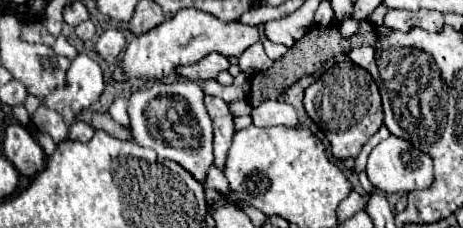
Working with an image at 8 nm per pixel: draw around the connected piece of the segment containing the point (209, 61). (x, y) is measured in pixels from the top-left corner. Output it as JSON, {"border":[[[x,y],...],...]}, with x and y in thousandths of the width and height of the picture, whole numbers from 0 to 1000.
{"border":[[[456,232],[456,241],[438,250],[430,276],[387,294],[382,320],[400,346],[413,346],[413,355],[430,355],[430,346],[443,355],[443,346],[464,346],[469,320],[482,303],[495,303],[495,259],[477,232]]]}

